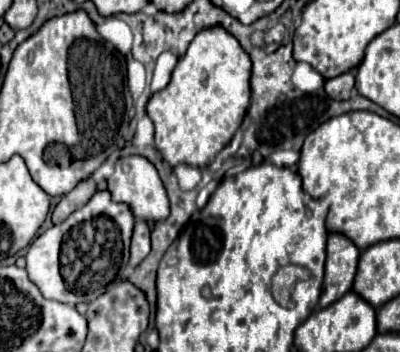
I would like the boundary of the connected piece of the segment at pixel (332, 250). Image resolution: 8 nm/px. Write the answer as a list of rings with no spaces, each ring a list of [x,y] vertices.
[[[330,232],[328,234],[328,258],[326,258],[326,274],[320,294],[320,306],[328,306],[352,290],[356,268],[358,268],[360,250],[356,244],[344,234]]]

